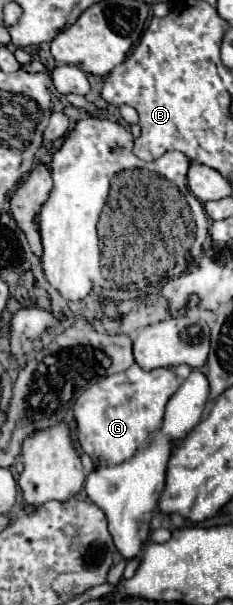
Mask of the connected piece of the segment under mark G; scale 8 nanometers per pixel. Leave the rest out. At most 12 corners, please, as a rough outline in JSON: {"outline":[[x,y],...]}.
{"outline":[[138,365],[74,405],[98,467],[128,461],[162,427],[174,371]]}

